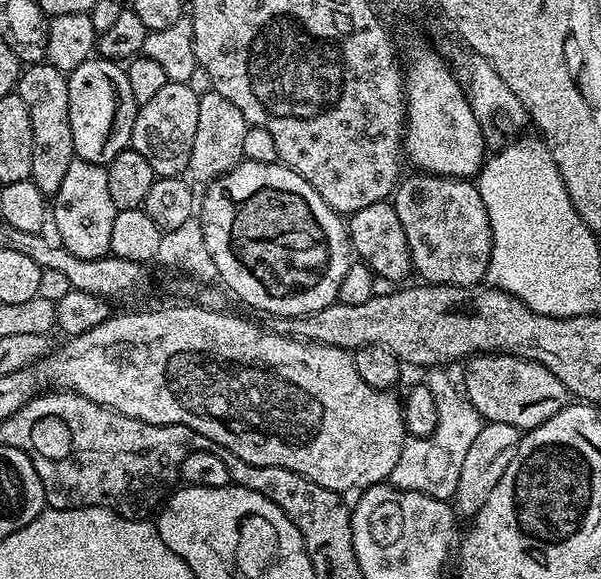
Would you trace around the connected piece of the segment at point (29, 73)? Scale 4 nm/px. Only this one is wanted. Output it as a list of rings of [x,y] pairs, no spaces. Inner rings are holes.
[[[40,63],[22,70],[17,82],[17,92],[24,100],[29,111],[29,123],[32,124],[32,167],[30,180],[43,187],[51,185],[52,190],[61,187],[65,171],[75,157],[73,131],[69,127],[69,87],[68,74],[57,67]]]

